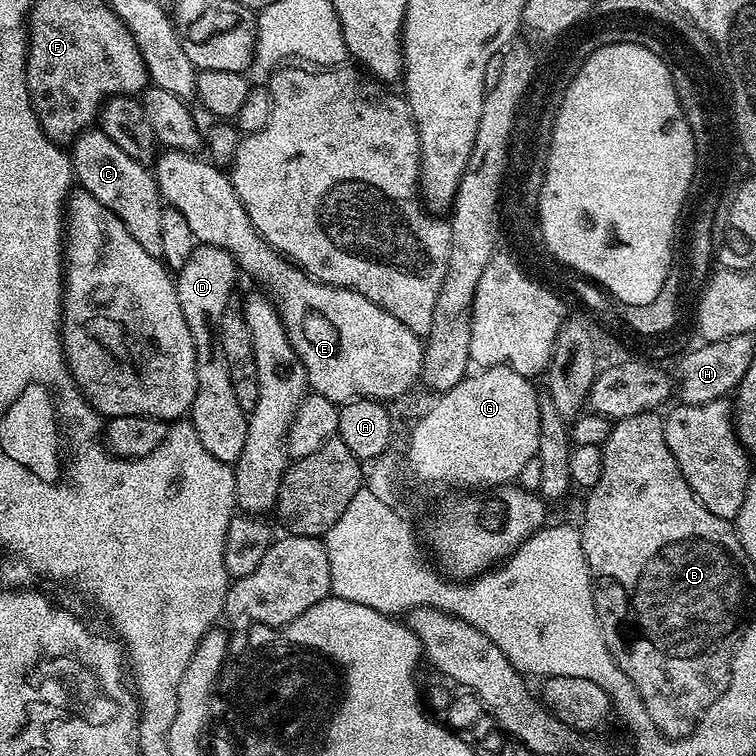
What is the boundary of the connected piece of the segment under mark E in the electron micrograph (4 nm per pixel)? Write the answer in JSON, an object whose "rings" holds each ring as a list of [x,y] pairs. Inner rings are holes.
{"rings":[[[164,150],[155,157],[154,175],[156,177],[156,185],[160,191],[160,199],[165,205],[174,210],[178,210],[178,214],[182,214],[182,218],[186,218],[186,222],[190,225],[190,230],[194,234],[197,242],[209,244],[210,246],[218,246],[222,250],[226,250],[236,260],[236,267],[241,273],[244,272],[248,276],[253,276],[257,280],[259,287],[263,289],[272,305],[276,307],[276,312],[280,315],[280,321],[284,323],[286,334],[290,338],[290,342],[294,346],[294,350],[298,354],[298,358],[302,362],[302,366],[308,375],[308,387],[315,395],[322,398],[330,398],[330,402],[334,402],[337,406],[343,406],[349,400],[378,400],[381,402],[393,402],[399,396],[404,396],[411,390],[415,384],[421,379],[424,370],[424,346],[425,341],[421,337],[414,334],[414,330],[410,330],[410,326],[404,326],[402,322],[398,322],[398,318],[394,318],[394,314],[390,314],[386,310],[382,310],[382,306],[378,306],[374,302],[370,302],[370,298],[366,298],[362,294],[358,294],[353,288],[339,288],[333,284],[323,284],[320,280],[308,275],[303,268],[292,263],[287,256],[283,256],[281,252],[277,252],[275,248],[271,248],[264,239],[258,234],[258,230],[250,222],[250,218],[246,214],[246,210],[242,206],[242,202],[238,198],[238,194],[234,190],[232,181],[227,171],[221,170],[209,162],[207,159],[199,160],[199,155],[191,152],[178,152],[175,150]]]}

